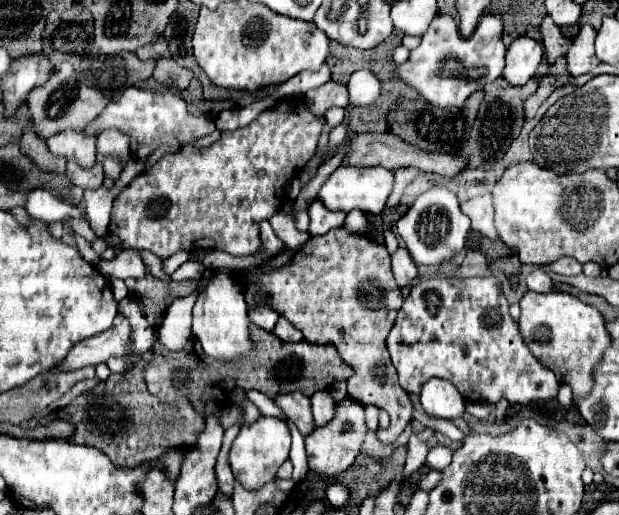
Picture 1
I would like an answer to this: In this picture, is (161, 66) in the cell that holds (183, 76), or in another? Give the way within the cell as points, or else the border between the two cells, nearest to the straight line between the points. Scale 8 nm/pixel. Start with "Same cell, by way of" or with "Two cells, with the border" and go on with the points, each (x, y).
Same cell, by way of (173, 71)

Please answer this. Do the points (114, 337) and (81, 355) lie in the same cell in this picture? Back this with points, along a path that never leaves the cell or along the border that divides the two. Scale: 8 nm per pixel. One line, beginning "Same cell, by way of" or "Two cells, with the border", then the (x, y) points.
Same cell, by way of (97, 351)

